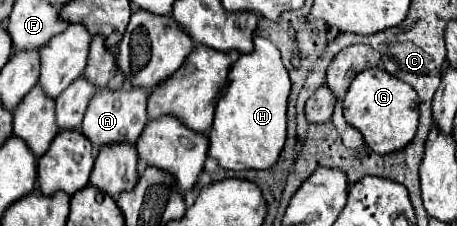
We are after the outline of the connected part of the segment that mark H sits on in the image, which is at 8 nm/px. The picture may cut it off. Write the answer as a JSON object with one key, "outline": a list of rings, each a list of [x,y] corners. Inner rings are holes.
{"outline":[[[255,36],[255,50],[243,54],[229,72],[229,86],[217,102],[215,120],[207,134],[209,156],[225,170],[267,170],[271,168],[287,138],[287,98],[291,92],[289,74],[281,62],[281,54],[267,38]]]}

